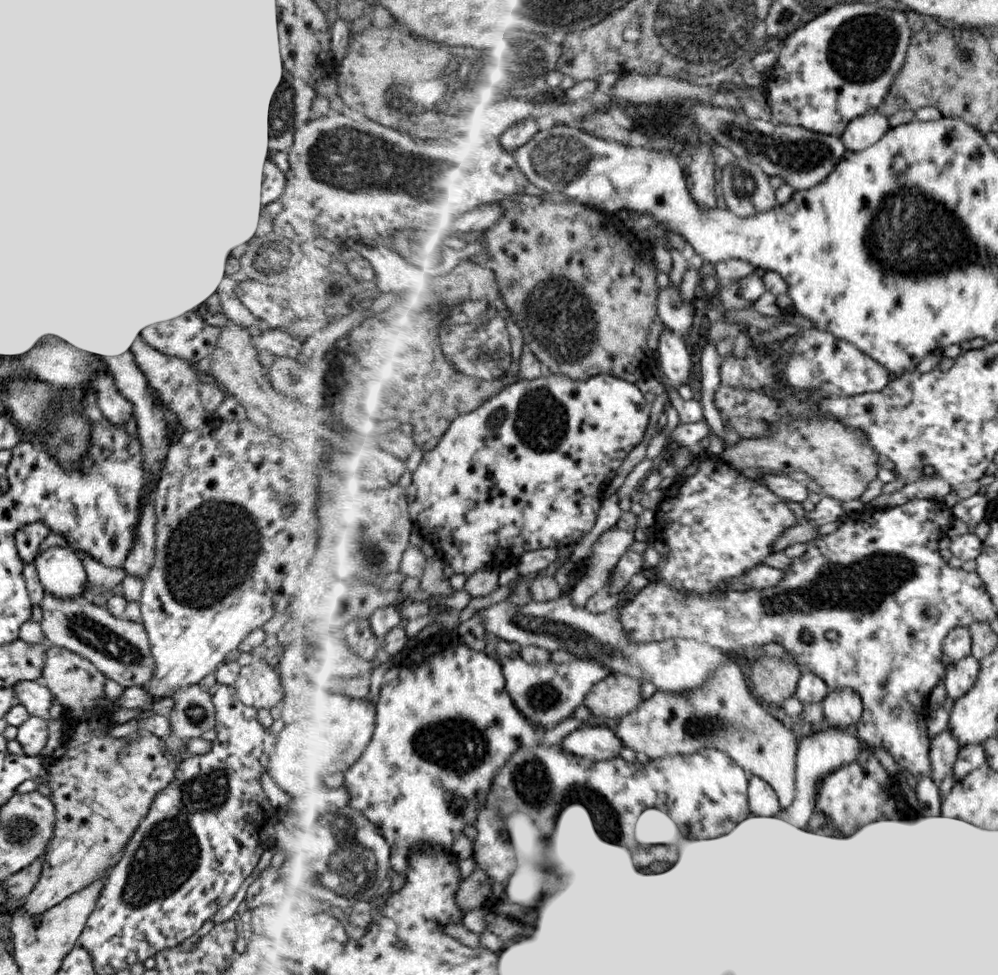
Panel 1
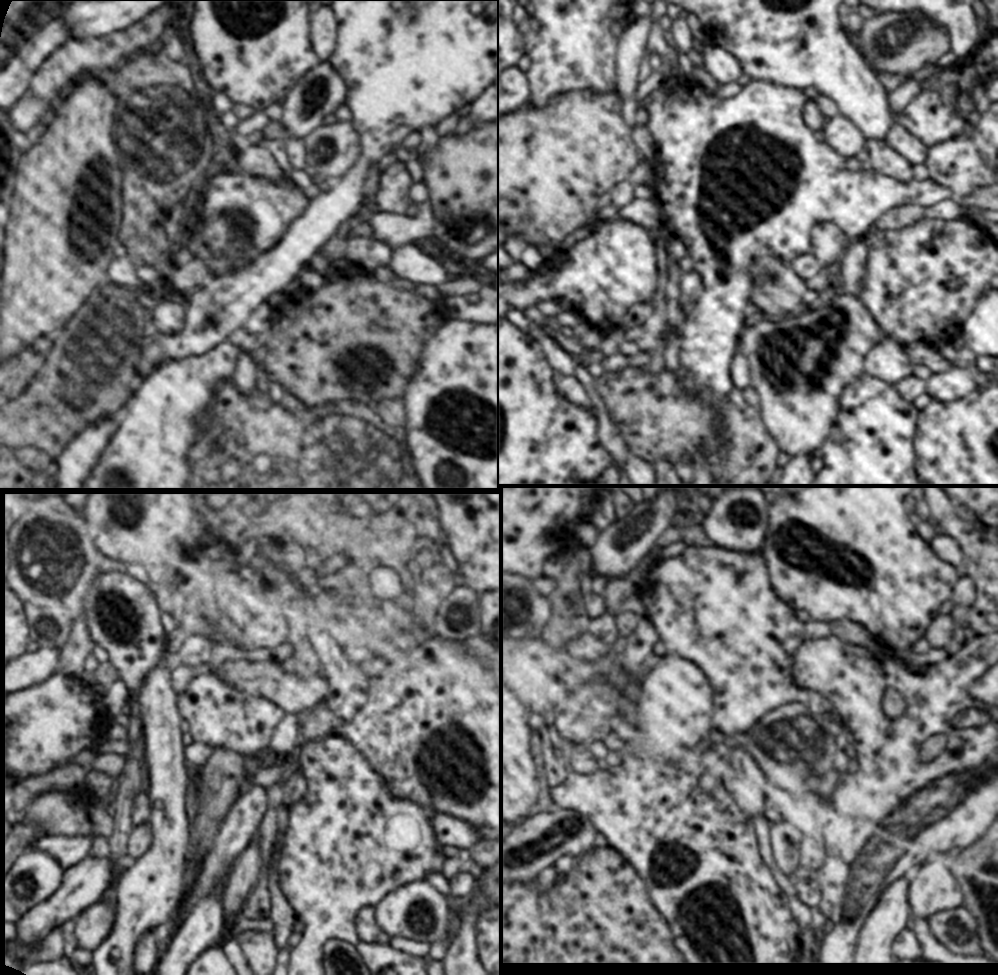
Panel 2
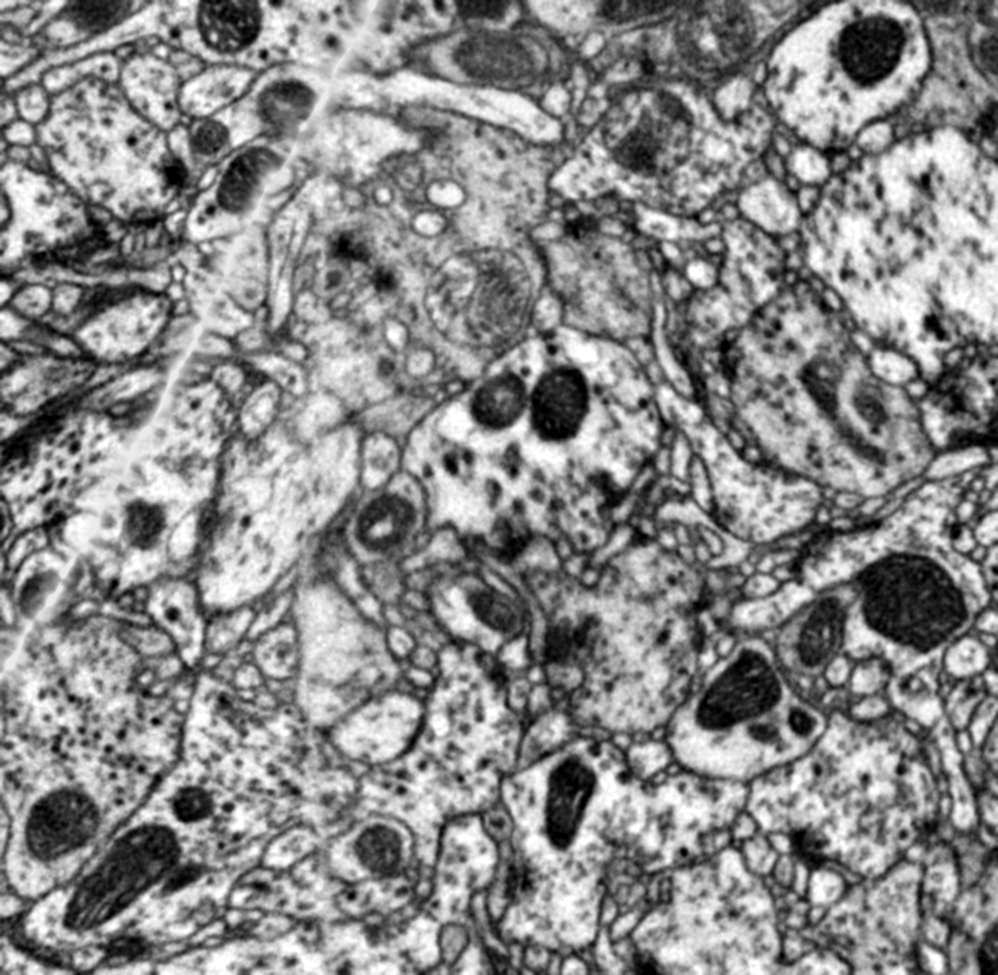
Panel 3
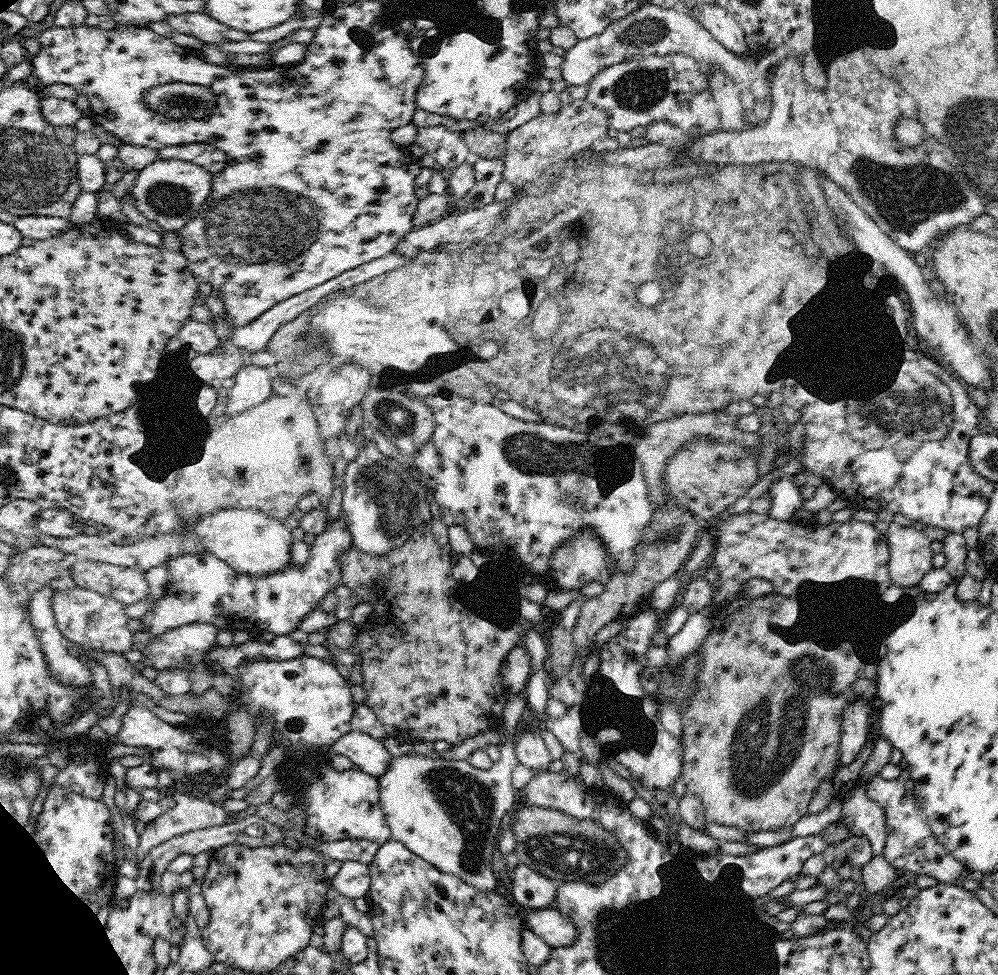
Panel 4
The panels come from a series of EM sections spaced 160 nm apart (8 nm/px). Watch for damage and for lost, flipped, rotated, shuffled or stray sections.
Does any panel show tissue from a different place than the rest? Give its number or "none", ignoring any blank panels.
none

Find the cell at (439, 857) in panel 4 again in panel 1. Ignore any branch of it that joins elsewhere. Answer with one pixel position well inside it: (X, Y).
(728, 717)

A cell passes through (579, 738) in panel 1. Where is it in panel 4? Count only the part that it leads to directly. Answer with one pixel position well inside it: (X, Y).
(367, 754)

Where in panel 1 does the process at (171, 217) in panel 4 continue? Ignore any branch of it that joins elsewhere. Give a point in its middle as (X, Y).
(61, 575)

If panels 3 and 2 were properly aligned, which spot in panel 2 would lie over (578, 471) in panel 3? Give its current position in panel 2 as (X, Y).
(532, 420)

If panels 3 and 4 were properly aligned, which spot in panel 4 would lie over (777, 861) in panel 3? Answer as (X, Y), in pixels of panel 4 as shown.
(353, 900)

